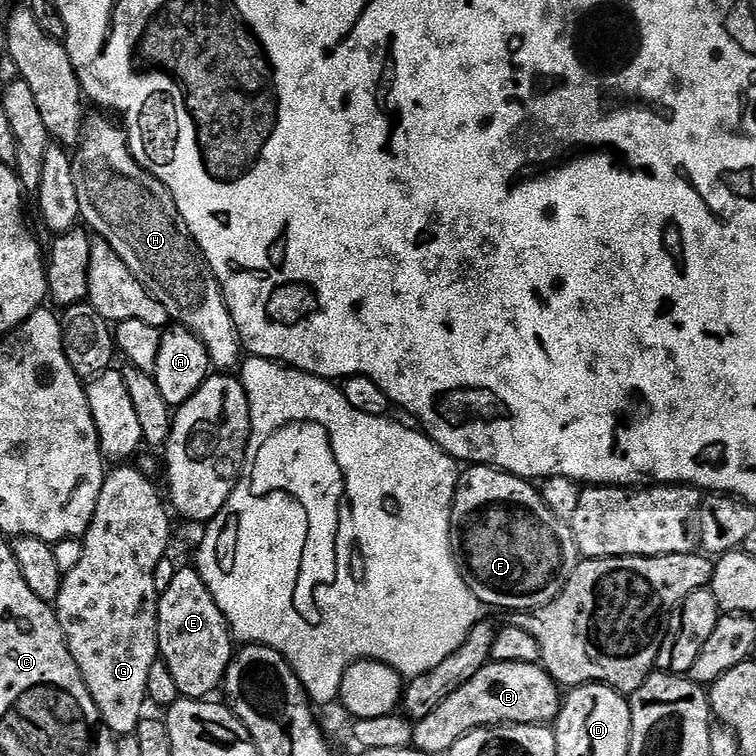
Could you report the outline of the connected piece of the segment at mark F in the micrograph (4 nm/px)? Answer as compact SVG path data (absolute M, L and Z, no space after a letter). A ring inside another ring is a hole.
M485 464L465 467L459 473L452 503L452 554L466 586L470 586L481 605L507 610L531 610L549 604L564 589L581 559L571 523L550 514L529 481Z

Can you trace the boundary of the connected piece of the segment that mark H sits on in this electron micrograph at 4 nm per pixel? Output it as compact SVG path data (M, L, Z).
M85 115L80 142L75 145L72 156L74 190L78 190L81 221L99 239L109 244L114 254L122 258L122 262L126 262L130 274L134 274L140 285L164 307L169 321L183 324L199 338L212 359L213 369L235 369L242 360L240 335L236 333L236 327L230 318L230 310L224 301L220 283L216 281L199 246L193 242L192 236L180 221L174 198L166 190L166 186L154 179L147 168L130 154L123 127L116 125L115 128L108 121L111 119L107 115L96 115L100 116Z

